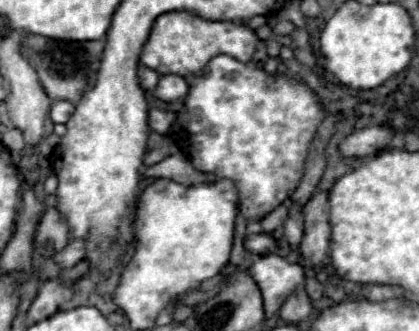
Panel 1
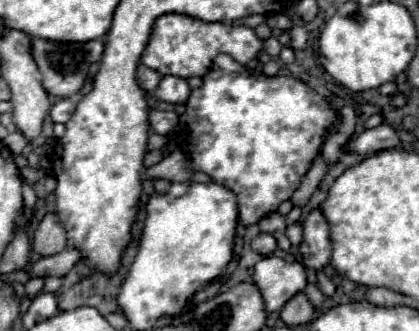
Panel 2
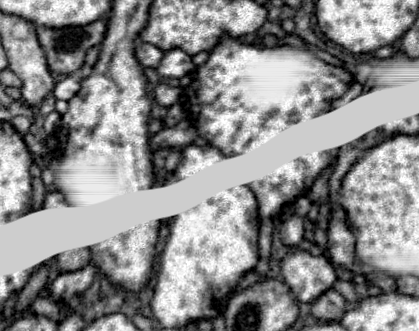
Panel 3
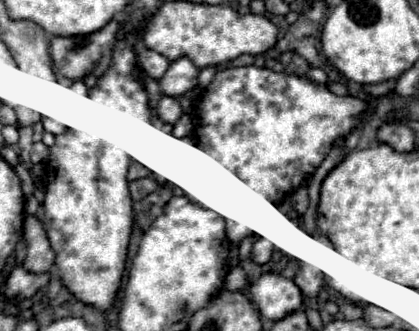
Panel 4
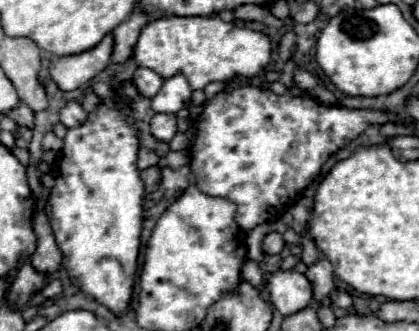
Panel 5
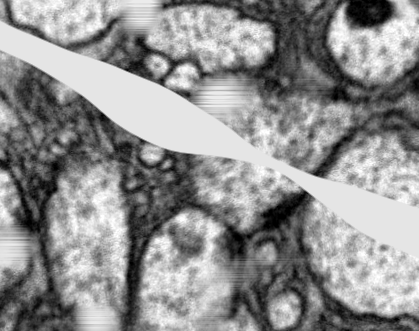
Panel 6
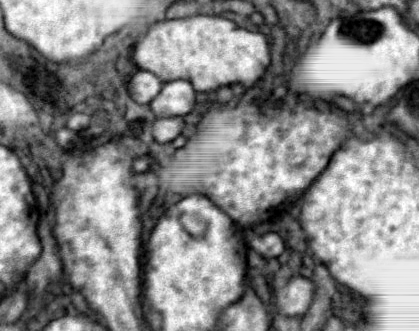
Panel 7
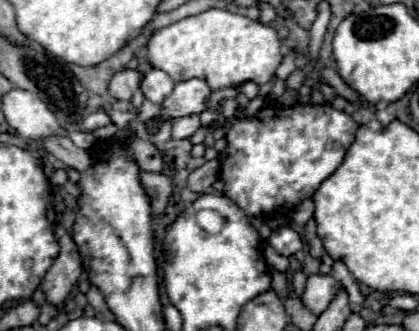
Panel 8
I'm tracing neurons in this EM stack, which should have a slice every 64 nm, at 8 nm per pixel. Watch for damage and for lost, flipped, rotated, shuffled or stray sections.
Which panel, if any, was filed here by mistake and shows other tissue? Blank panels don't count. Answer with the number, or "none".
none

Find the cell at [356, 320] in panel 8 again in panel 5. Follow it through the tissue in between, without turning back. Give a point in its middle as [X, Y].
[326, 313]

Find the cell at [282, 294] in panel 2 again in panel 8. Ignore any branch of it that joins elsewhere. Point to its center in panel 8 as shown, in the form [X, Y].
[320, 290]

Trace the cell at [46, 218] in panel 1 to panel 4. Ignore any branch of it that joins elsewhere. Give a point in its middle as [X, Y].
[39, 257]

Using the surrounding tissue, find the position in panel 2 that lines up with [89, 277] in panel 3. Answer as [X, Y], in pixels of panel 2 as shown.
[62, 267]

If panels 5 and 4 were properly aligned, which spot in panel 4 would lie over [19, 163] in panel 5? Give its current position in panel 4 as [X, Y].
[12, 168]

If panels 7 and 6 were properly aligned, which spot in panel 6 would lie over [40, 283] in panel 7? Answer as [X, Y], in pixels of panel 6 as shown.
[29, 304]

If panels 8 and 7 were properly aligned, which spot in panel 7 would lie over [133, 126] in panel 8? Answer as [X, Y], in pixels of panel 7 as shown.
[118, 127]

